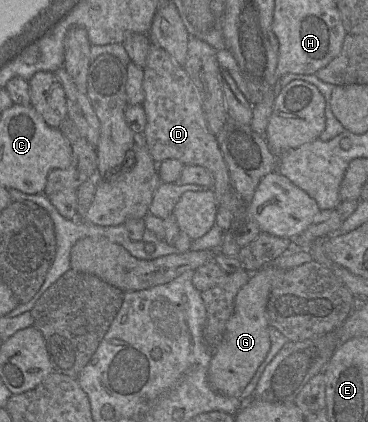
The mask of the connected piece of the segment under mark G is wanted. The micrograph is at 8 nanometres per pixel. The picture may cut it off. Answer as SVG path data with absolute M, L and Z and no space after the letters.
M266 265L252 273L249 281L237 293L234 312L226 323L221 341L213 350L209 365L208 382L214 391L225 396L240 398L266 358L271 347L267 303L274 279L283 277L284 273L284 269Z

